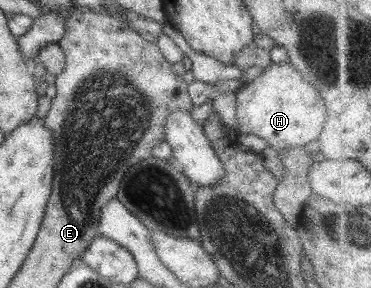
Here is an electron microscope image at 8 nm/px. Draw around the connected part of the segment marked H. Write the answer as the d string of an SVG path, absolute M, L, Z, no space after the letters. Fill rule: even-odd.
M289 61L270 63L253 80L239 87L235 97L239 124L237 135L251 134L260 137L275 151L296 147L313 149L324 134L326 105L323 105L322 96Z

